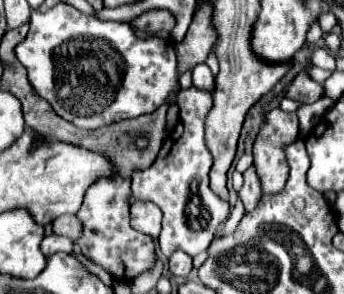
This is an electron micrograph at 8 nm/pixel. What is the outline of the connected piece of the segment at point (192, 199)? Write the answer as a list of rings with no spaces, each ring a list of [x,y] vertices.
[[[189,87],[189,89],[181,89],[177,95],[177,105],[181,109],[179,113],[179,121],[175,125],[175,129],[167,135],[159,157],[155,159],[155,163],[147,169],[137,169],[133,171],[133,197],[131,201],[137,199],[149,199],[153,203],[157,203],[163,211],[163,229],[159,235],[159,243],[161,243],[161,253],[165,257],[169,257],[175,251],[185,251],[187,255],[195,257],[197,253],[205,251],[211,243],[211,239],[215,237],[217,229],[221,223],[225,223],[225,219],[229,217],[229,203],[223,201],[219,195],[213,193],[211,185],[209,185],[209,171],[213,167],[213,155],[207,149],[205,143],[205,131],[203,131],[203,123],[205,117],[209,115],[211,107],[213,107],[213,97],[201,89]]]

